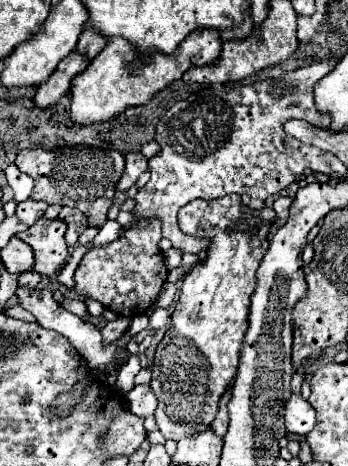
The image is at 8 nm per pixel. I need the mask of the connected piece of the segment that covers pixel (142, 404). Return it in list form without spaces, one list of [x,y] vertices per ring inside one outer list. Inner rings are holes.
[[[136,386],[126,394],[128,400],[128,410],[134,416],[144,418],[144,428],[146,432],[153,432],[158,430],[158,426],[154,417],[154,410],[156,410],[156,396],[152,392],[150,386]]]

